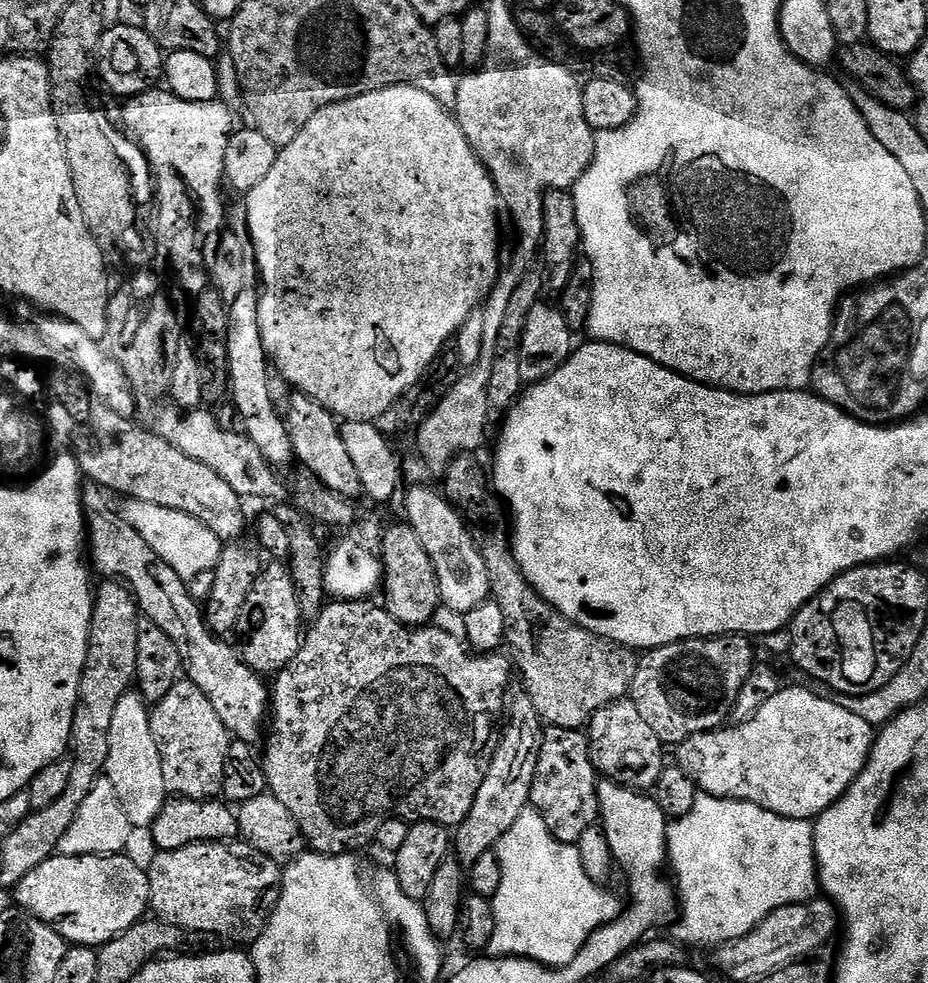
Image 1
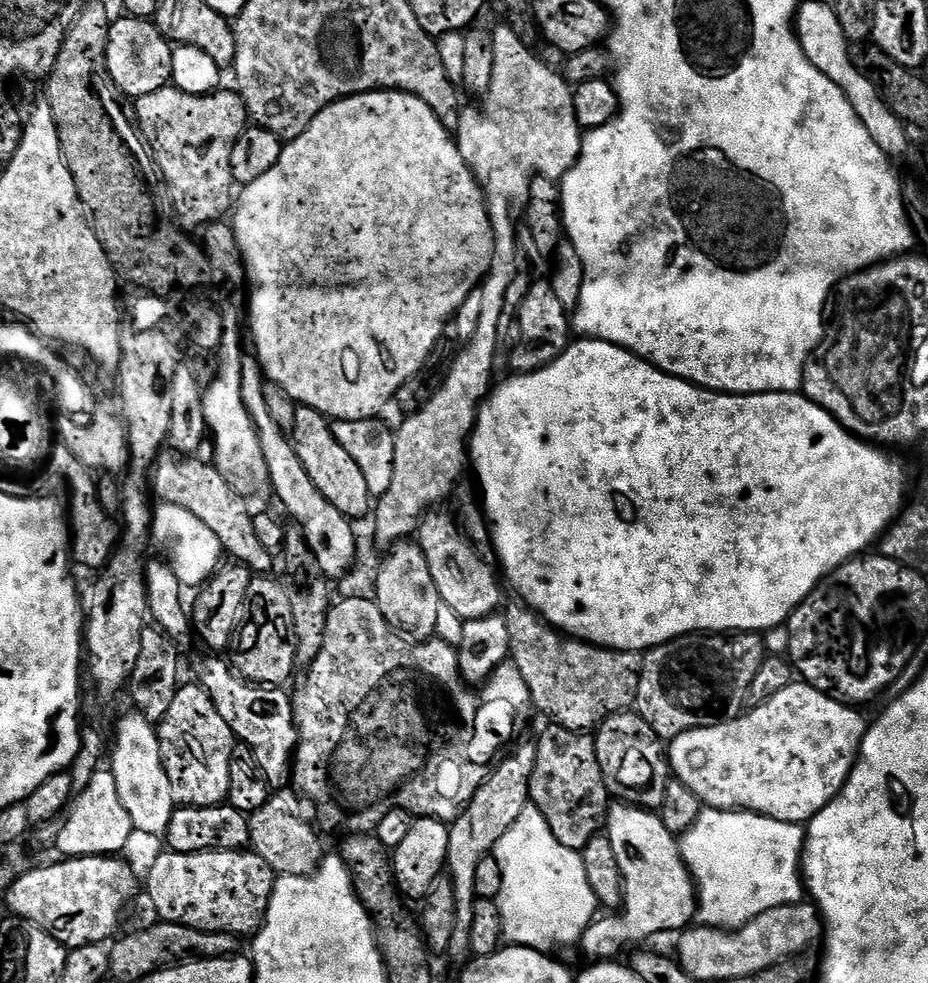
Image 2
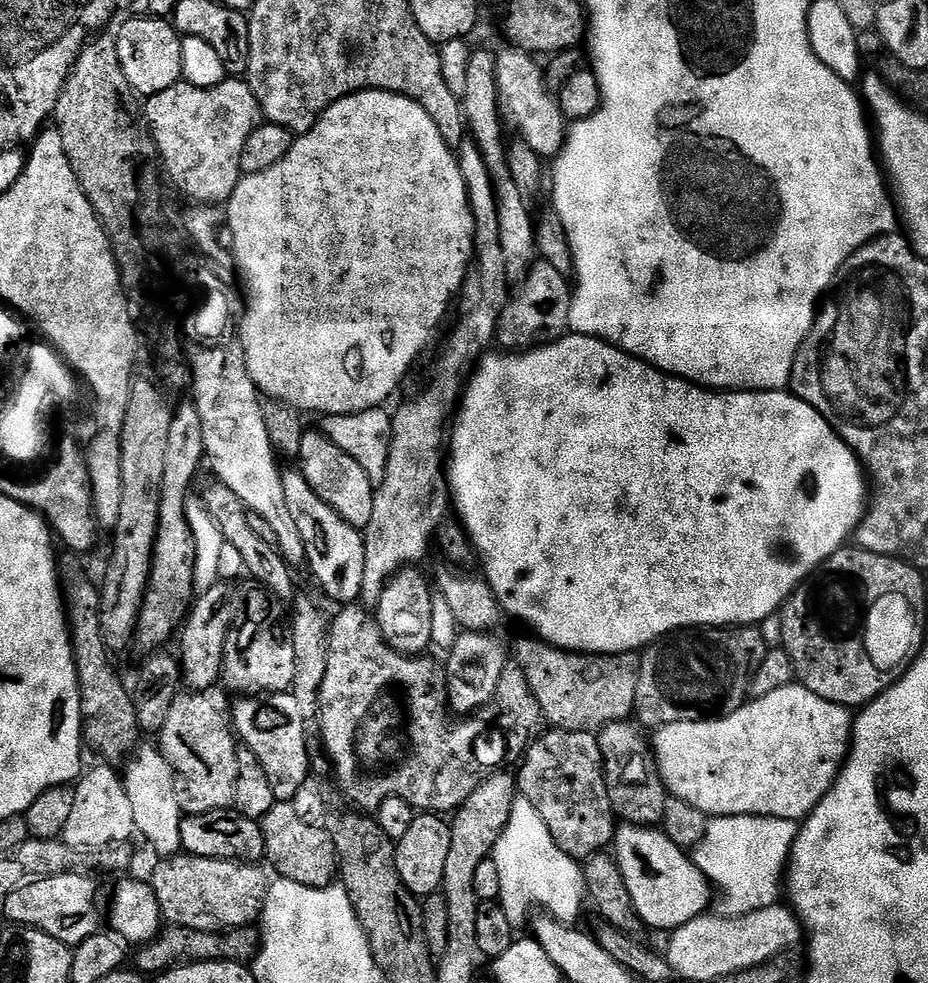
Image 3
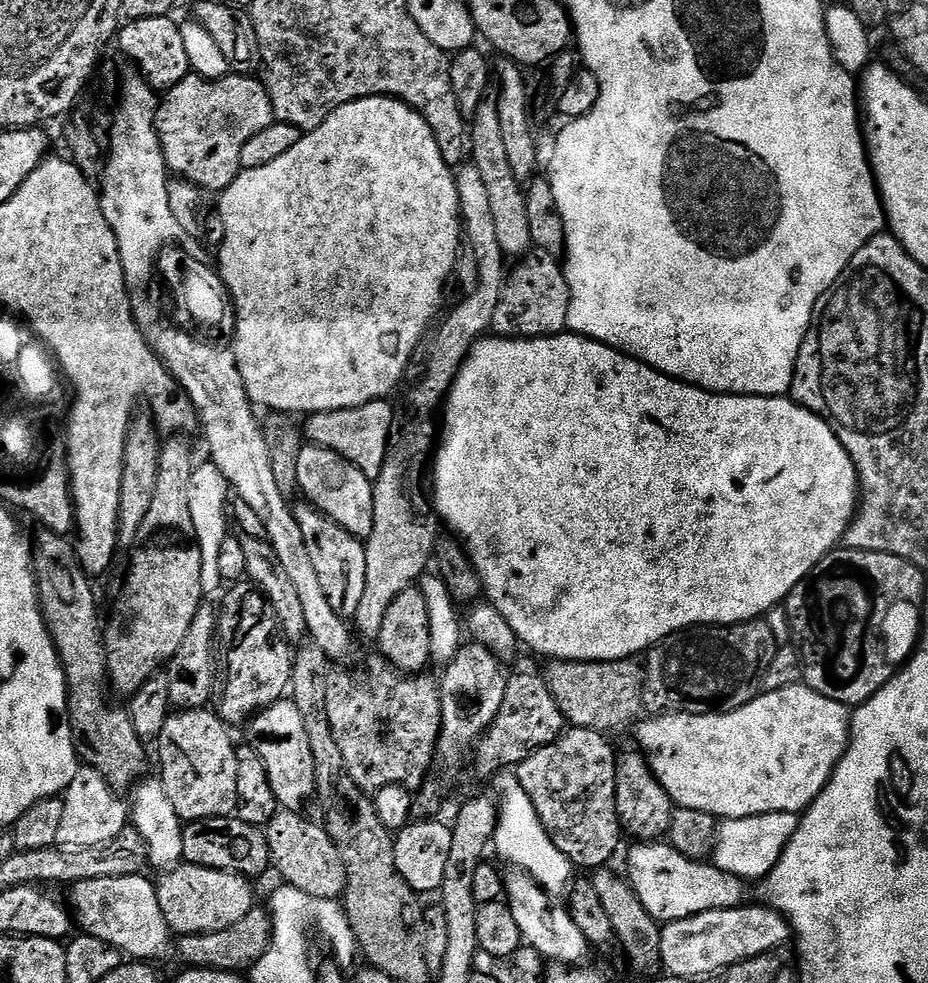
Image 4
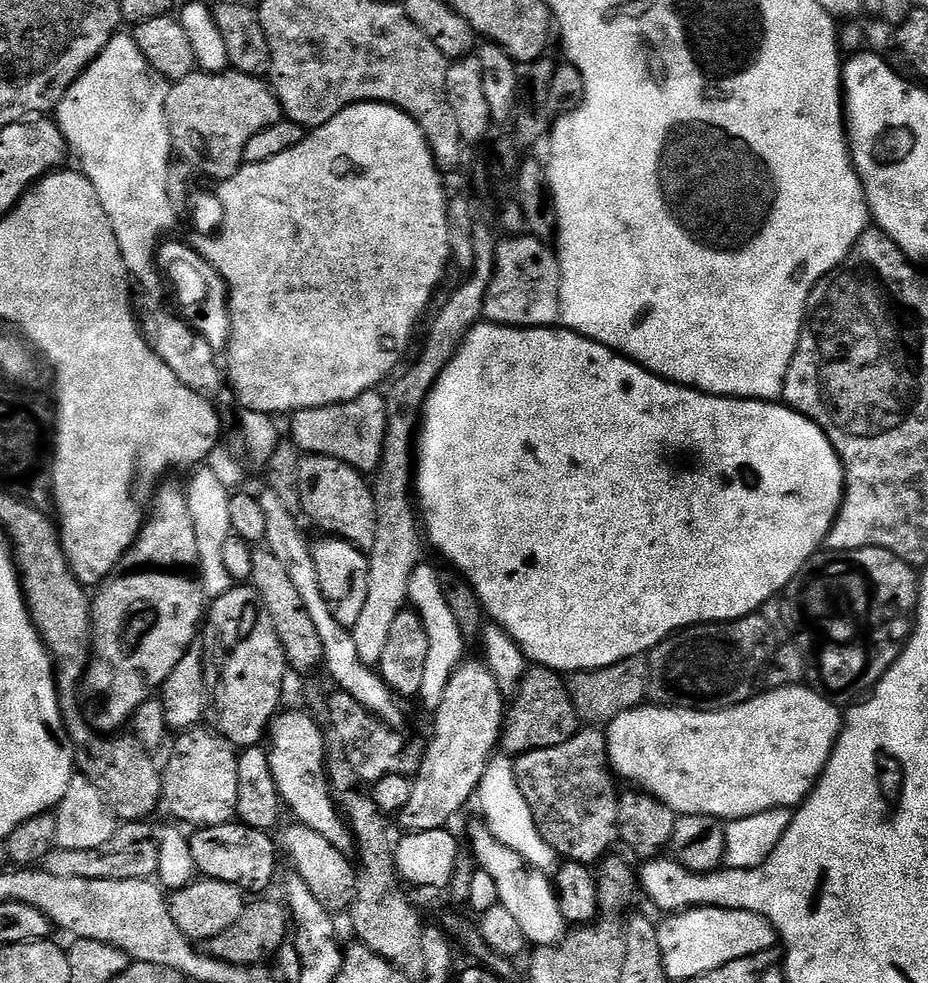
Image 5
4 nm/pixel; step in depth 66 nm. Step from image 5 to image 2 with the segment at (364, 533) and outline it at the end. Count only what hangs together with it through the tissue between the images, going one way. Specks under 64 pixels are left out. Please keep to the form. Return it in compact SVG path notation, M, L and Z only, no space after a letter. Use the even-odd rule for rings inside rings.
M303 406L297 407L296 412L297 418L290 439L306 474L310 474L322 498L326 498L330 506L336 507L353 522L359 521L359 516L367 517L373 511L374 498L370 490L366 490L366 474L362 474L362 470L358 470L358 462L354 462L354 458L350 458L350 454L338 446L338 438L334 438L329 417Z

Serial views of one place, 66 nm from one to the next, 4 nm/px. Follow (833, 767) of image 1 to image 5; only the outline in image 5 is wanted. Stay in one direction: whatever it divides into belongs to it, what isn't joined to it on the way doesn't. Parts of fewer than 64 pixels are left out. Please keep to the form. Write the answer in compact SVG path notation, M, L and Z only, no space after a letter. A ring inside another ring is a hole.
M807 686L764 690L738 706L723 708L717 712L698 712L695 708L677 708L675 706L648 707L631 708L622 714L618 714L618 718L608 721L606 725L608 762L613 773L621 781L623 781L622 779L629 780L632 783L629 785L639 786L649 796L661 800L663 804L670 806L670 810L674 810L680 816L714 816L717 820L725 822L741 820L754 814L762 814L770 811L771 808L792 810L803 804L808 795L812 793L812 787L820 781L820 775L824 773L824 767L828 765L828 760L832 757L832 751L836 745L836 740L840 737L842 727L841 709L833 701Z

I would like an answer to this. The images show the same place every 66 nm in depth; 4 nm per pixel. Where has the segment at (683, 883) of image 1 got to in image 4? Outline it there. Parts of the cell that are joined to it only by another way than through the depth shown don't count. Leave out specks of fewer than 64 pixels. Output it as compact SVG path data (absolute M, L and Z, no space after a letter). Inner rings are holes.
M775 812L774 814L762 814L750 818L738 818L737 820L724 820L719 825L714 849L714 863L726 874L734 874L745 882L759 882L774 870L778 858L782 858L784 848L790 842L796 827L792 819L796 817L794 812Z

